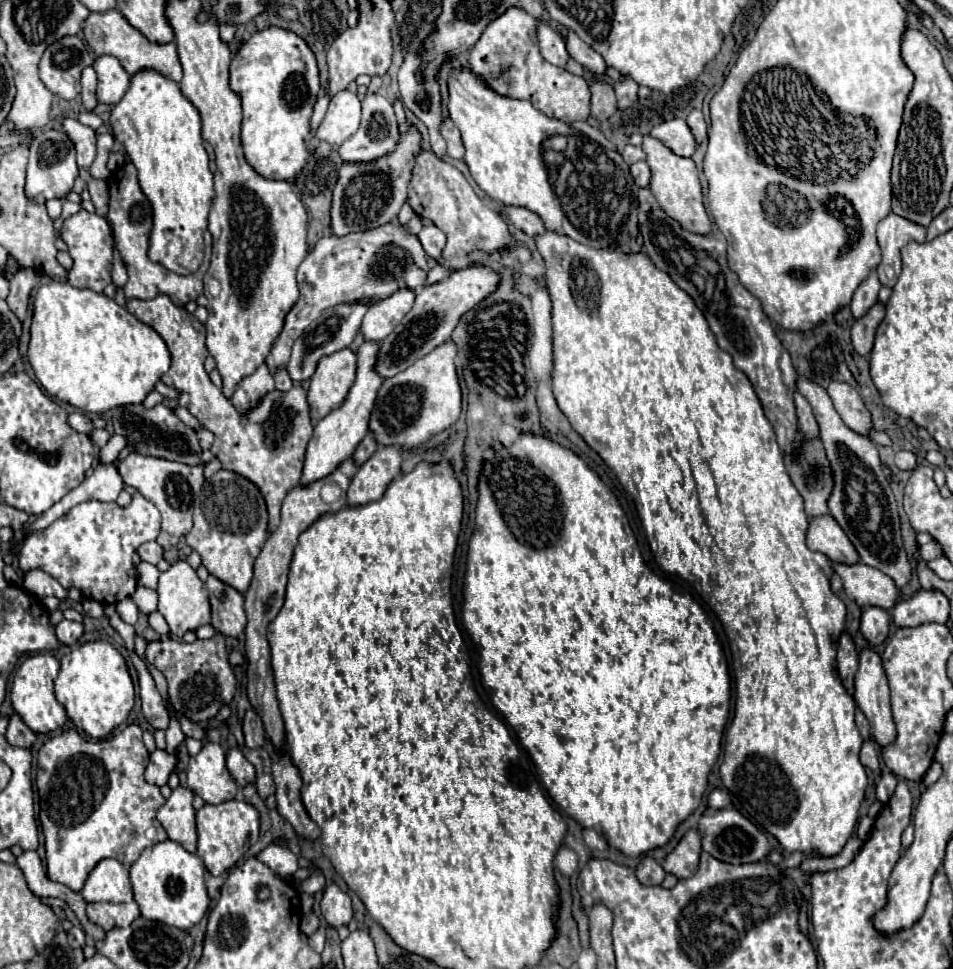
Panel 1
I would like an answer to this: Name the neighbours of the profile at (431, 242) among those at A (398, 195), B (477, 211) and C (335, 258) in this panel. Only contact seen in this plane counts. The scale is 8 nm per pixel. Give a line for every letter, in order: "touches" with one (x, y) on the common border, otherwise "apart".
A: apart
B: touches (443, 232)
C: touches (423, 248)

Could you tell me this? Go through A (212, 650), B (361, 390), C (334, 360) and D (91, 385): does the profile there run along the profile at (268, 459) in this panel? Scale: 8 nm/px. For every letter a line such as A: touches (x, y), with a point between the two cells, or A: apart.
A: apart
B: touches (305, 453)
C: touches (308, 405)
D: touches (157, 334)

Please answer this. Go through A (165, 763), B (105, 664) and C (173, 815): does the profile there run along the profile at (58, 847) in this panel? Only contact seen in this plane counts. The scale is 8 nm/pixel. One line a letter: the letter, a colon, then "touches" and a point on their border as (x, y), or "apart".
A: touches (143, 774)
B: touches (97, 738)
C: touches (159, 821)

